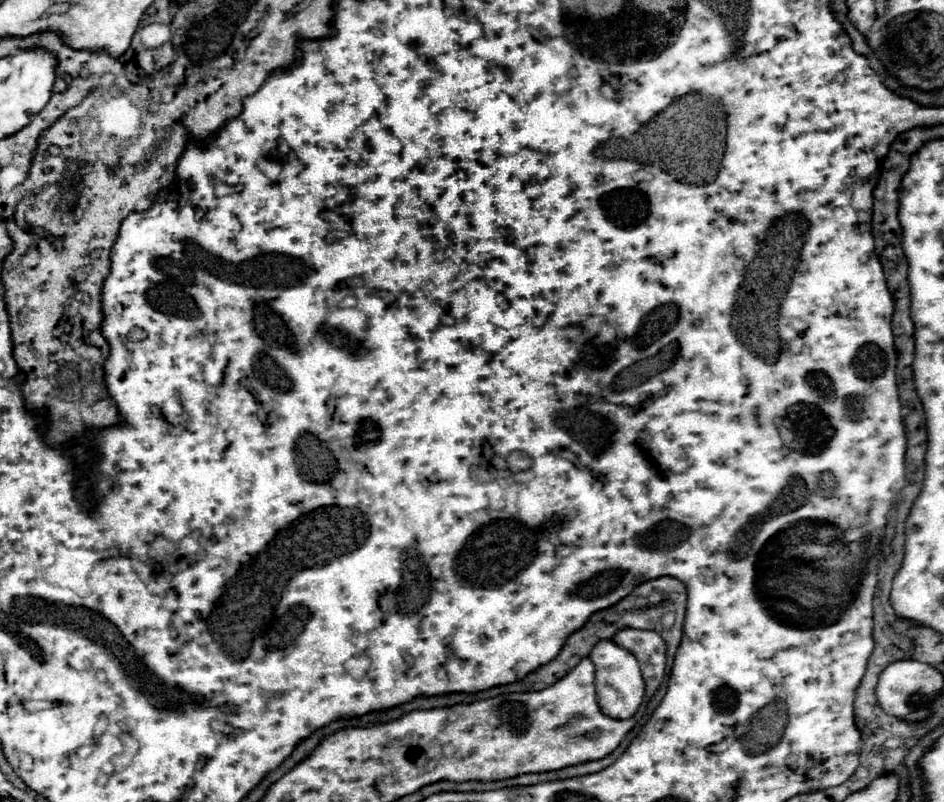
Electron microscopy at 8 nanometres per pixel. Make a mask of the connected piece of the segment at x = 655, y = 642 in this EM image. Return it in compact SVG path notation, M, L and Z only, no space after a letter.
M622 628L614 634L614 642L630 652L634 652L646 684L646 694L643 699L646 704L650 701L662 680L664 680L664 664L666 664L666 646L658 632L650 630L634 630L634 628Z

